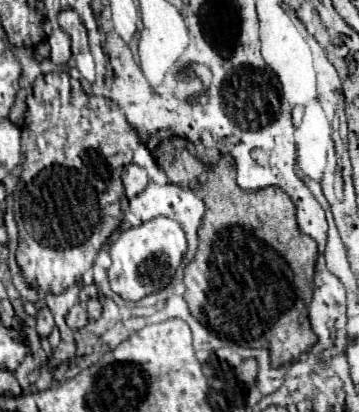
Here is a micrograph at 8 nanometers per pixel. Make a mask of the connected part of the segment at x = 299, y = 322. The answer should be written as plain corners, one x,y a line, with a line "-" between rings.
174,139
160,141
154,153
156,163
166,171
168,179
172,183
192,185
208,207
198,231
198,253
194,261
190,261
184,269
184,299
192,315
202,325
210,327
212,333
216,333
220,339
228,339
240,347
268,347
272,355
272,367
282,367
282,363
296,361
318,341
308,321
308,303
312,301
314,293
314,267
318,259
318,247
312,237
298,231
296,209
290,197
278,187
242,191
236,183
236,163
230,155
220,155
214,165
208,165
190,153
186,145
178,145

